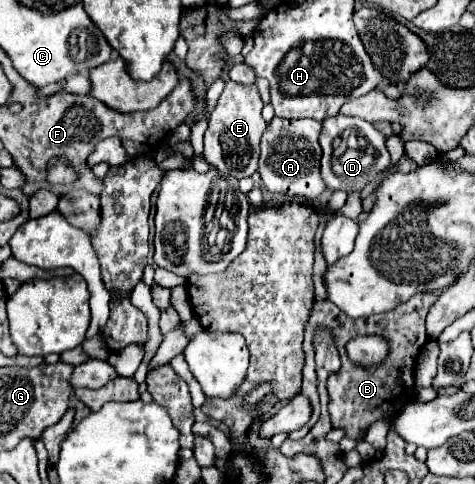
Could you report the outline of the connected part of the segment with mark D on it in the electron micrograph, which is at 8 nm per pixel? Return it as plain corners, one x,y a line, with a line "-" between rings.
338,114
338,116
324,120
322,134
320,134
320,146
322,146
322,180
326,188
332,192
336,190
344,190
346,194
360,192
370,180
374,180
378,172
390,166
386,138
370,122
360,120
360,118

